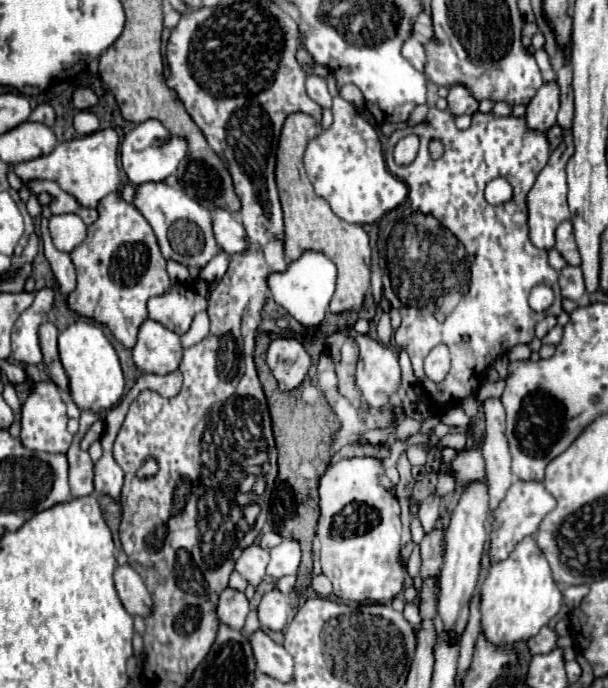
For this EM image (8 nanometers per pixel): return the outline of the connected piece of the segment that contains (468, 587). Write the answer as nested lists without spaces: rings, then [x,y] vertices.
[[[485,480],[467,484],[461,492],[457,508],[451,514],[451,522],[445,534],[445,564],[439,576],[439,604],[437,612],[443,622],[443,632],[449,636],[461,636],[469,620],[469,600],[477,588],[477,576],[481,570],[483,544],[487,540],[485,516],[489,516],[489,486]]]

